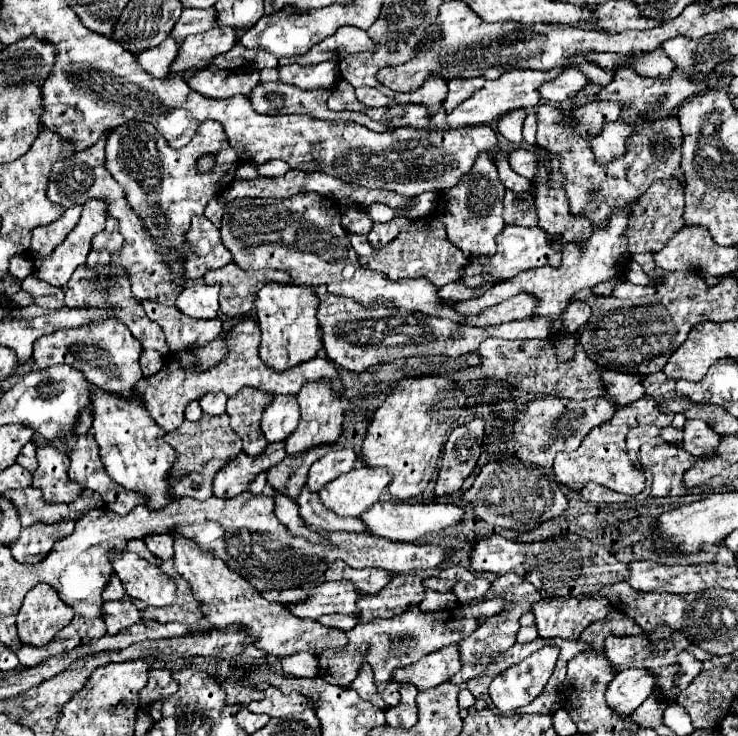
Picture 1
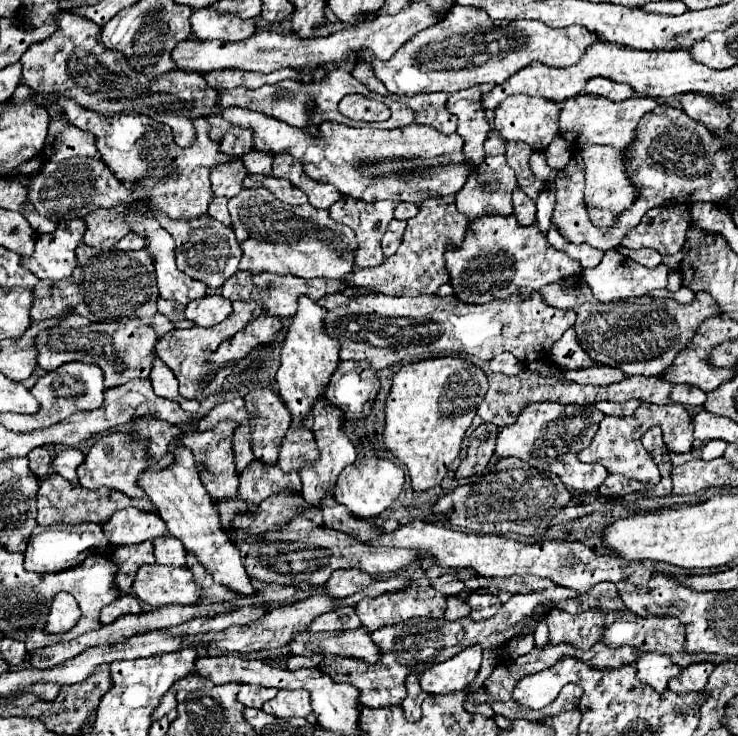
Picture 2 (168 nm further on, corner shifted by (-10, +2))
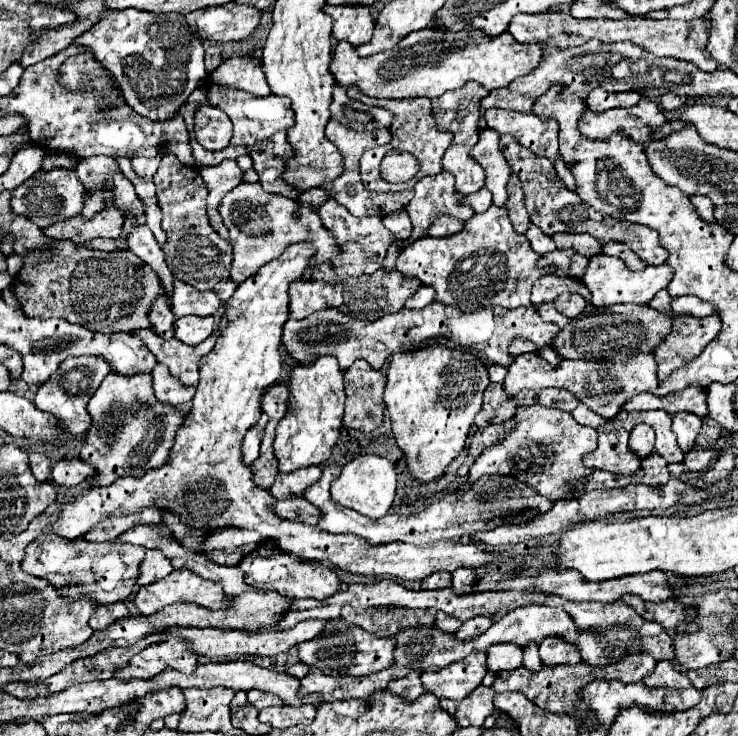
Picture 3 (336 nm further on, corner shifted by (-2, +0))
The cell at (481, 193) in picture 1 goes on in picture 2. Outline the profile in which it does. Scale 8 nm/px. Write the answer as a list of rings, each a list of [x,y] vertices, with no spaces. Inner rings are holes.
[[[489,137],[485,141],[485,159],[477,165],[475,171],[471,171],[467,183],[455,197],[455,205],[469,219],[469,223],[473,223],[483,215],[489,215],[487,209],[493,209],[493,215],[507,217],[513,213],[511,193],[515,187],[517,187],[515,173],[511,171],[511,167],[507,167],[507,161],[505,161],[505,141],[501,137]]]

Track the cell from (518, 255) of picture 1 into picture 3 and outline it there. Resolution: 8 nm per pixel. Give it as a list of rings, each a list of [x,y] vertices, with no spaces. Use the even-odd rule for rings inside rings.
[[[491,205],[485,213],[473,215],[463,227],[463,233],[455,237],[423,237],[407,245],[397,259],[397,271],[405,277],[419,279],[421,285],[433,287],[435,301],[461,311],[487,305],[517,309],[531,307],[531,285],[543,277],[543,269],[537,267],[539,257],[525,235],[515,233],[511,227],[507,209]]]

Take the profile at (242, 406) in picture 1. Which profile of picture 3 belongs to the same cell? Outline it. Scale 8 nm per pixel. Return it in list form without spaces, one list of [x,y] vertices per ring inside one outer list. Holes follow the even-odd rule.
[[[271,419],[267,429],[265,429],[265,437],[261,443],[261,455],[259,459],[251,465],[251,471],[255,475],[255,479],[259,481],[259,485],[263,485],[265,489],[269,489],[275,481],[277,469],[275,469],[275,457],[273,457],[273,439],[275,439],[275,421]]]

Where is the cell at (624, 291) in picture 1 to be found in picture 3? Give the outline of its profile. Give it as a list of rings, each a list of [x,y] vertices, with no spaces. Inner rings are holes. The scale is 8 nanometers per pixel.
[[[693,295],[673,298],[670,305],[674,314],[690,314],[695,315],[695,317],[707,317],[707,315],[715,315],[717,313],[717,309],[711,303],[701,301],[699,297]]]

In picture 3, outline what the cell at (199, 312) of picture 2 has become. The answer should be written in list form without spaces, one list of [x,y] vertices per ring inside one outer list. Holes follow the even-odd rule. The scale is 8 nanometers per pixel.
[[[187,315],[175,321],[175,339],[185,345],[199,345],[213,333],[213,317]]]

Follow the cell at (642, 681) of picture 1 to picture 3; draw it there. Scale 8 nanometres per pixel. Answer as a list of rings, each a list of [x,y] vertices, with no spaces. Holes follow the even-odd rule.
[[[659,661],[655,667],[655,673],[647,677],[647,687],[671,687],[671,689],[687,689],[691,687],[691,681],[685,673],[677,671],[671,661]]]

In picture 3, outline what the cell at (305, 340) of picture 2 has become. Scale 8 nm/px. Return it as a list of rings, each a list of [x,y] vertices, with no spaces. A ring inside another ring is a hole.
[[[319,357],[311,367],[295,367],[289,381],[289,411],[277,425],[273,453],[281,475],[295,469],[323,465],[331,457],[331,449],[343,427],[343,371],[335,357]]]

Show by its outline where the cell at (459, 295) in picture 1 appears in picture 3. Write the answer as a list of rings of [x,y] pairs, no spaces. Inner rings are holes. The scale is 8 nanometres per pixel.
[[[421,287],[407,303],[405,303],[405,307],[411,307],[411,309],[421,309],[421,307],[425,307],[425,305],[429,305],[429,303],[433,303],[433,297],[435,297],[435,291],[433,291],[433,287]]]

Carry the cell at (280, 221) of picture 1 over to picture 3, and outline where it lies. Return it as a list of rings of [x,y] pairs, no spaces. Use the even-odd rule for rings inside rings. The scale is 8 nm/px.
[[[241,183],[233,191],[229,191],[221,203],[219,203],[219,215],[223,217],[225,227],[229,229],[229,241],[233,245],[233,265],[231,265],[231,279],[239,285],[245,279],[253,277],[259,267],[265,263],[277,259],[287,245],[293,243],[311,243],[317,247],[315,257],[311,257],[309,269],[305,271],[303,279],[309,279],[311,269],[315,265],[321,265],[323,261],[329,261],[331,257],[337,255],[337,245],[335,239],[327,229],[323,229],[321,219],[317,211],[309,209],[307,205],[297,207],[297,203],[289,197],[283,195],[273,195],[265,193],[265,189],[259,183]],[[299,209],[299,217],[295,219],[293,211]]]

